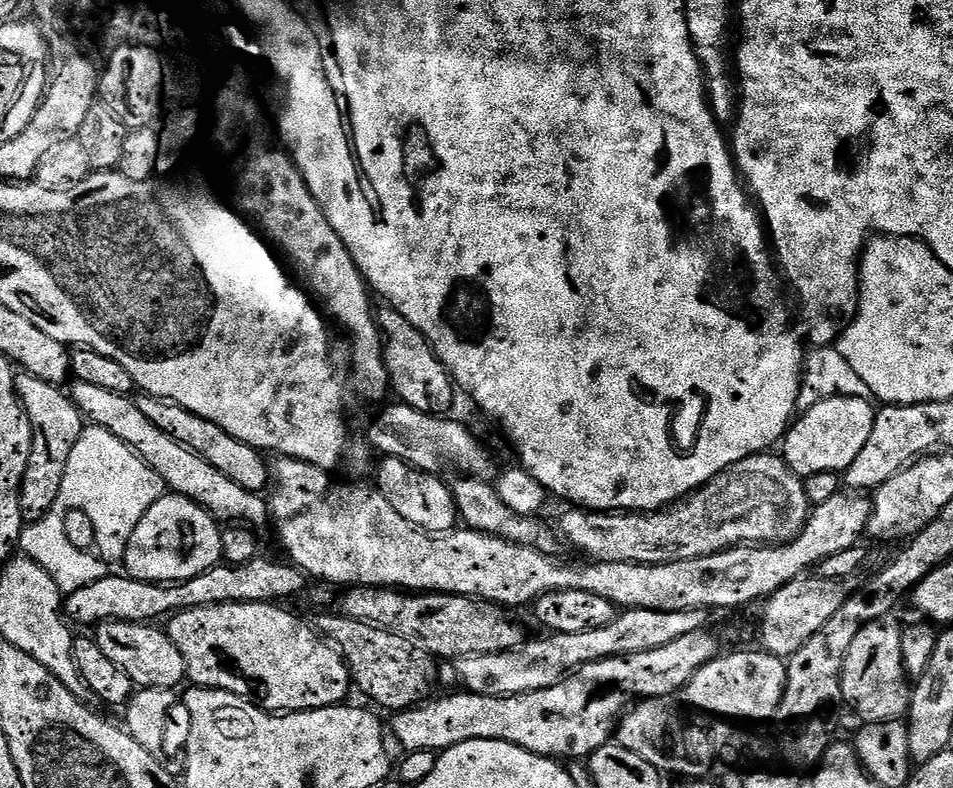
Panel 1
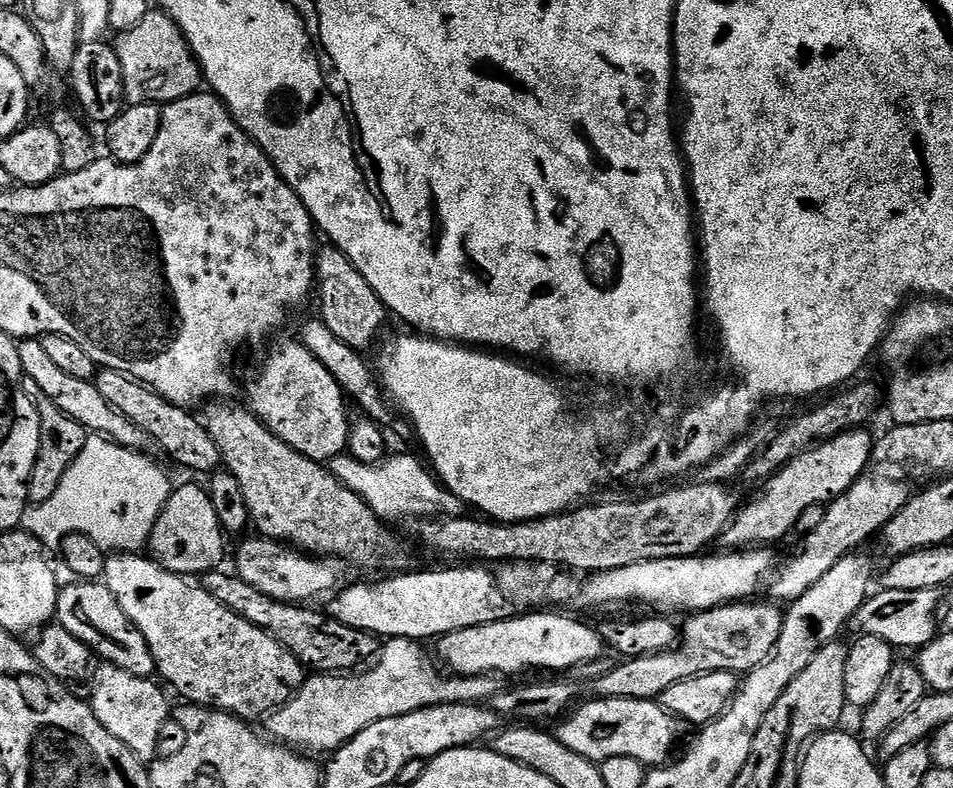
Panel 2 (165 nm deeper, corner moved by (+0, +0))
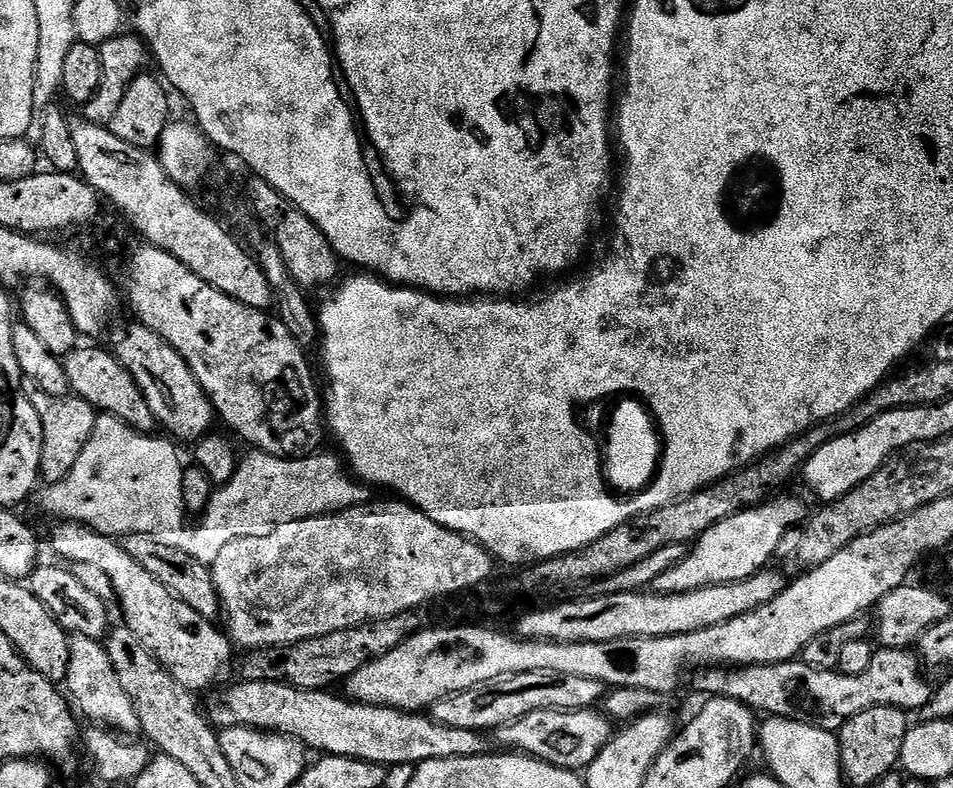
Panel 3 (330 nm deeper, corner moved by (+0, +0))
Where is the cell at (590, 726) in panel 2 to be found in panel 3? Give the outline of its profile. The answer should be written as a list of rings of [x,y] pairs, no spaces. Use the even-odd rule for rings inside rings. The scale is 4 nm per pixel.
[[[557,708],[550,710],[534,710],[534,714],[526,714],[514,722],[495,729],[494,740],[501,744],[501,749],[511,750],[516,754],[545,760],[555,768],[569,770],[591,769],[598,754],[614,735],[613,721],[603,711],[583,708],[577,712],[563,712]]]

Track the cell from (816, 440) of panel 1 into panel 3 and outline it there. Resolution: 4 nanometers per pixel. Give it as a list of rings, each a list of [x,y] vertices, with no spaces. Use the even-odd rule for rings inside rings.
[[[777,495],[763,504],[749,506],[744,512],[734,514],[706,530],[706,534],[702,534],[691,545],[688,556],[682,558],[678,566],[654,578],[651,591],[662,594],[689,592],[715,584],[745,580],[756,572],[767,569],[768,559],[775,557],[775,550],[782,536],[791,528],[803,525],[810,515],[810,508],[802,501],[784,495]]]

